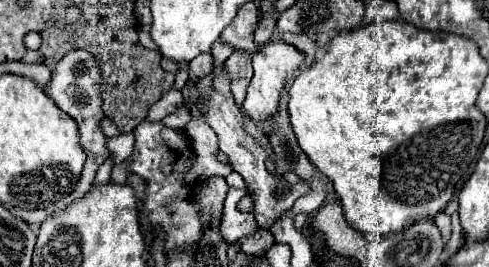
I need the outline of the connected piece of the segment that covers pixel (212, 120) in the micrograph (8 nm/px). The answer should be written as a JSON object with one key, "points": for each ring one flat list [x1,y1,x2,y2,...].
{"points":[[224,65,220,67,218,73,214,73,214,79,212,79,212,93,210,93,210,99,206,103,204,109,200,109,200,105,182,105,176,113,168,115,164,119,164,123,168,127,174,127,174,129,184,129,188,125,190,119,202,115,206,119,206,123,214,129,214,133,218,135,218,141,220,141,220,151,226,153,228,157,228,163,234,167,236,173,240,173,246,181,246,187,250,191,250,197,252,197,252,203,254,203,254,217,256,217,256,223,258,223,258,229,270,229,286,211,292,209,294,201,306,193,306,183,290,183,288,179,284,179,282,175,278,175,276,171,270,171,266,167,266,159,268,159,268,153,266,149,244,129,244,121,242,121,242,111,240,107,234,103,234,97,230,93,230,73,224,69]]}

